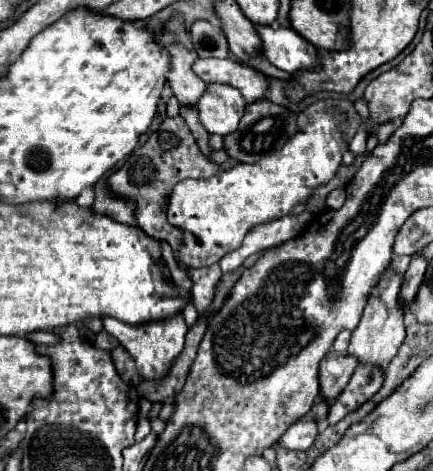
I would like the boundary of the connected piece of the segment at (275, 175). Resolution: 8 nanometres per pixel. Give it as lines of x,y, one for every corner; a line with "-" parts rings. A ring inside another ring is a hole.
321,99
321,101
311,103
307,109
303,109
303,111
299,113
299,117
297,117
297,133
283,145
281,151
275,151
275,153
271,153
271,155
265,155
265,157
259,159
257,163
239,163
239,165
235,165
235,167
231,167
231,169
227,169
227,171
221,171
221,173
217,173
217,175
213,175
213,177
209,177
209,179
183,179
183,181
179,181
179,183
175,185
175,189
171,191
171,203
169,203
169,209
167,209
167,219
169,219
169,223
171,223
173,227
181,229
181,233
183,233
183,241
181,241
179,249
175,251
175,259
177,259
179,263
191,267
191,269
193,269
193,267
209,267
209,265
213,265
213,263
219,263
227,253
231,253
231,251
235,251
235,249
241,247
243,237
245,237
253,227
289,215
289,211
291,211
297,203
307,203
307,199
311,197
311,193
315,191
315,187
319,187
319,185
323,185
323,183
327,183
329,179
335,177
335,173
337,173
337,169
339,169
339,165
341,165
341,157
343,157
343,153
349,149
349,141
353,139
357,127
359,127
359,115
357,115
357,111
353,109
353,103
351,103
351,101
345,101
345,99

